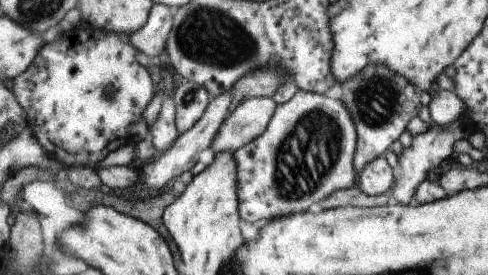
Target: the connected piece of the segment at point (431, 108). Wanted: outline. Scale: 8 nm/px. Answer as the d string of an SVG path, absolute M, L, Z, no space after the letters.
M436 88L429 94L428 112L433 123L440 125L459 121L466 108L464 102L453 92Z

